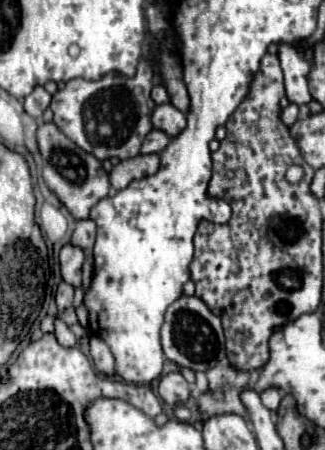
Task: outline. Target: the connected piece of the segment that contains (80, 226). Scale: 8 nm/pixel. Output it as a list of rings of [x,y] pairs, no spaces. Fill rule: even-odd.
[[[91,219],[77,221],[77,227],[75,227],[75,231],[73,231],[71,245],[75,245],[75,247],[81,247],[81,249],[85,251],[85,257],[87,257],[87,261],[91,259],[93,245],[95,245],[95,223],[93,223]]]

